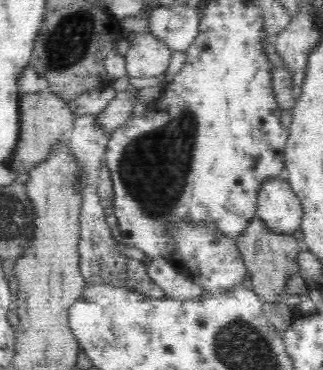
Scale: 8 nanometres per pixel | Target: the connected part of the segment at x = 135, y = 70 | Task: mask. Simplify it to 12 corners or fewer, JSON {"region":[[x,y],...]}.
{"region":[[151,32],[124,48],[128,76],[163,76],[171,63],[166,43]]}

